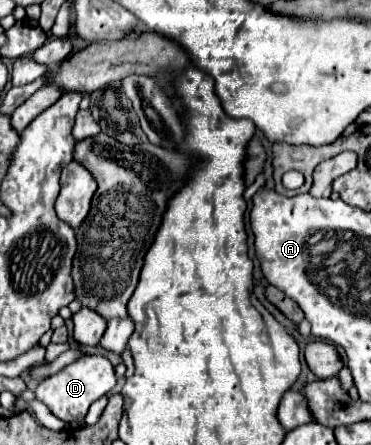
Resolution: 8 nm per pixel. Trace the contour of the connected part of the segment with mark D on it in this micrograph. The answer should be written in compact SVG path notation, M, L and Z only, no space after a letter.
M85 354L85 356L77 358L73 364L59 370L55 376L41 380L35 390L35 398L39 402L43 402L51 410L51 414L57 416L59 420L63 420L67 424L81 424L89 406L97 398L101 398L109 390L113 390L115 382L117 382L115 368L105 356L87 356Z

